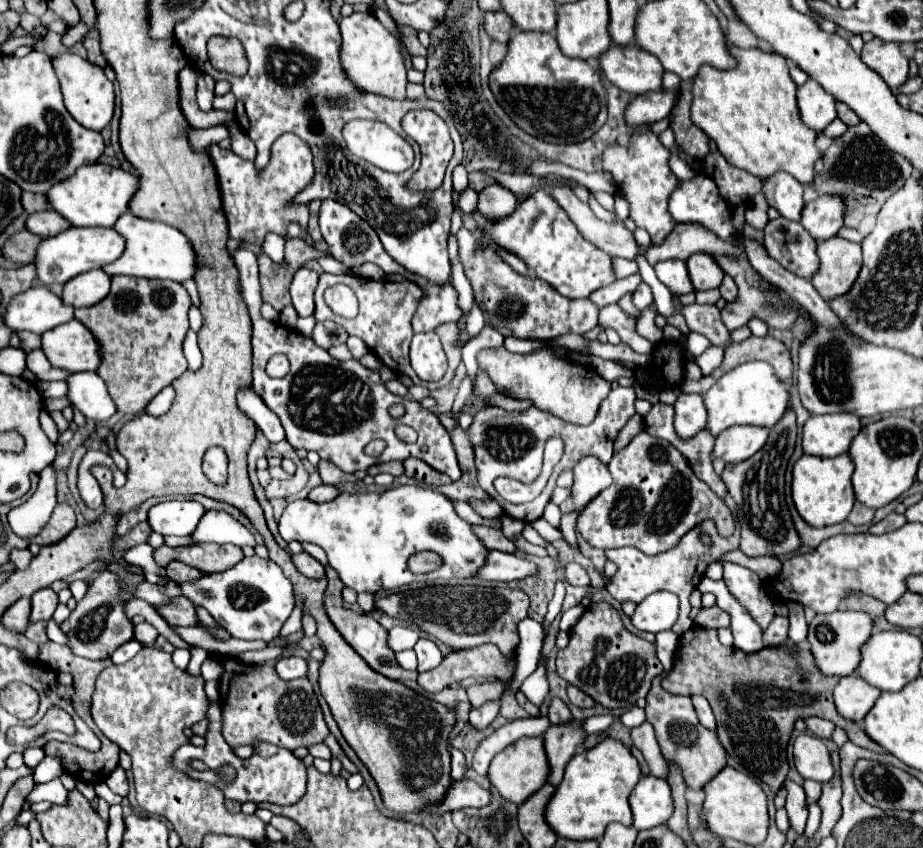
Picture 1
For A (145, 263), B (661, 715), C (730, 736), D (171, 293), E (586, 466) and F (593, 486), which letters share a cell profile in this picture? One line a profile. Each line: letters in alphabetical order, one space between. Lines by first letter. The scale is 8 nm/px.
A
B
C
D
E F

